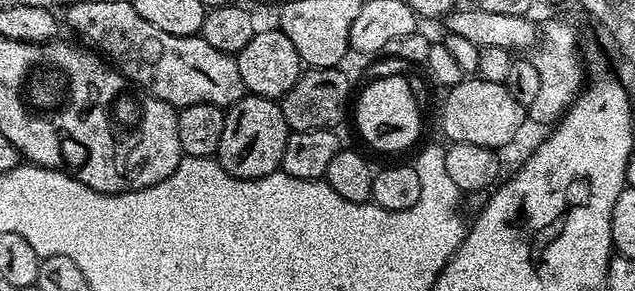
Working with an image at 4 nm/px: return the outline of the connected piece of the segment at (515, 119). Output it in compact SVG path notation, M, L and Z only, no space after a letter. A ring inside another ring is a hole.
M465 77L461 83L455 84L444 92L445 100L441 103L441 131L449 143L463 145L483 145L494 149L502 149L521 131L521 126L527 123L527 109L506 89L504 83L487 81L480 77Z

